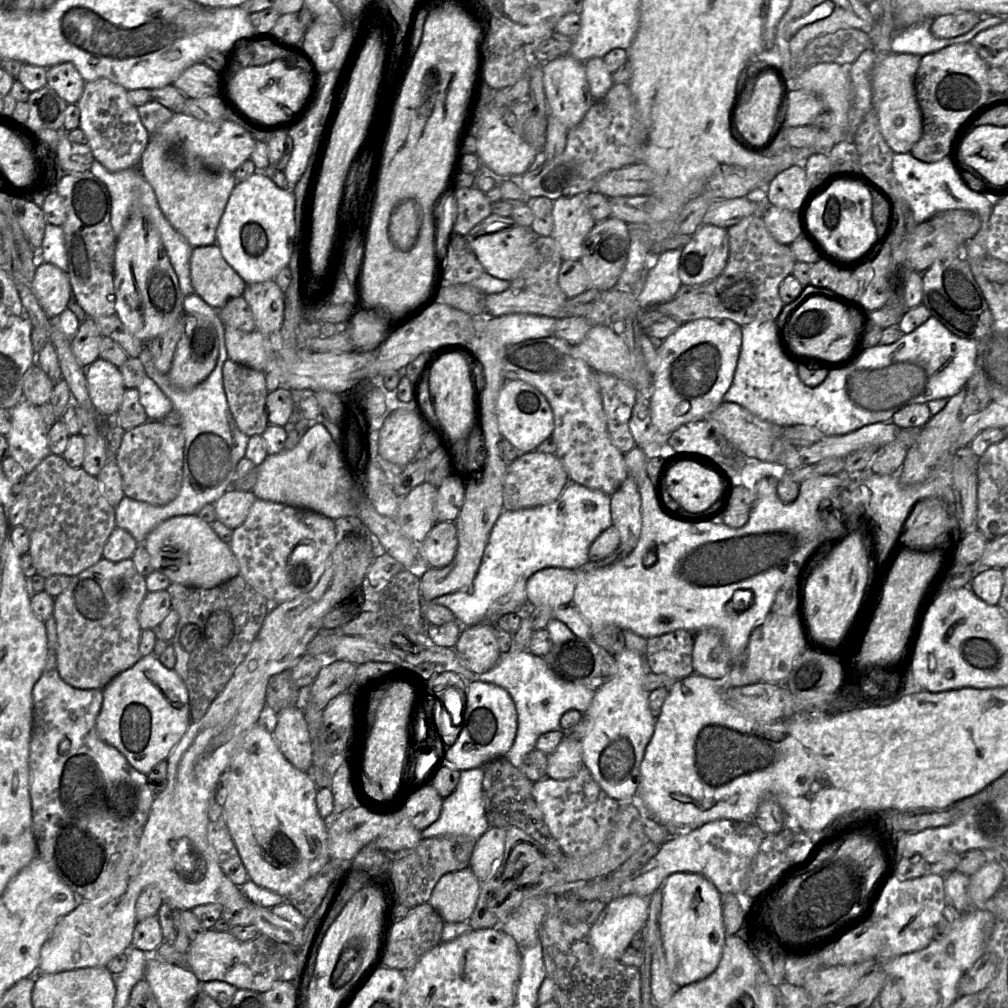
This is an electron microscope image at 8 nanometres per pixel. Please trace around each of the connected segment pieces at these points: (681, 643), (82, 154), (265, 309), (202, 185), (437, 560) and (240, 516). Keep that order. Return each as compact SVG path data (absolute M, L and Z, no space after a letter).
M675 630L647 639L646 662L649 672L682 679L695 673L692 662L695 632Z
M60 130L60 139L57 146L57 157L62 173L83 173L90 170L94 161L92 151L88 145L72 142L67 132Z
M273 280L247 284L242 297L251 308L255 330L265 336L279 333L284 321L284 292Z
M152 134L138 168L153 188L166 219L193 248L216 243L217 226L236 185L232 172L207 167L190 168L177 149L169 151L153 140Z
M452 521L436 522L421 543L421 551L432 568L449 565L458 547L457 528Z
M228 489L214 503L216 519L234 530L244 522L256 499L252 491Z

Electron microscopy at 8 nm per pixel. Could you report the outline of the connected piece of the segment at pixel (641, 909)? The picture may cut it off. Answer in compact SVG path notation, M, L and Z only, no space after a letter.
M636 894L610 901L590 924L590 939L597 951L620 960L632 937L642 930L649 915L649 897Z

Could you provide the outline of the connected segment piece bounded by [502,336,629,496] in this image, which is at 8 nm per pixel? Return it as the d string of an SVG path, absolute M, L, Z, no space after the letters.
M550 336L529 339L509 346L502 362L502 377L504 382L519 380L528 383L537 388L547 399L554 418L552 436L557 445L555 455L567 471L570 482L610 496L622 485L629 475L624 454L611 443L607 432L606 416L595 371L573 354L572 345L560 338Z

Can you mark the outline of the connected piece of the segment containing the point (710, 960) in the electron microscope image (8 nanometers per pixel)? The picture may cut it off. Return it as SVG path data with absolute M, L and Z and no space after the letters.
M696 873L671 874L662 885L660 932L668 974L677 987L701 981L712 974L721 960L727 937L721 894L714 884Z

